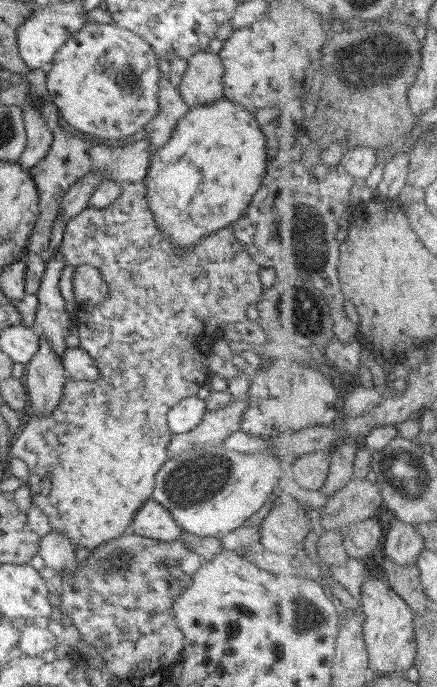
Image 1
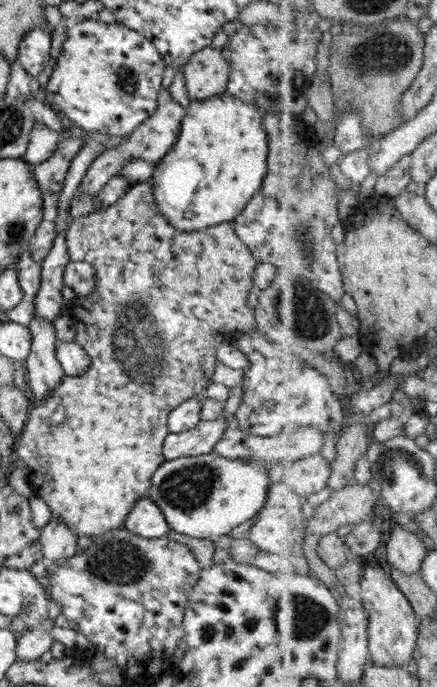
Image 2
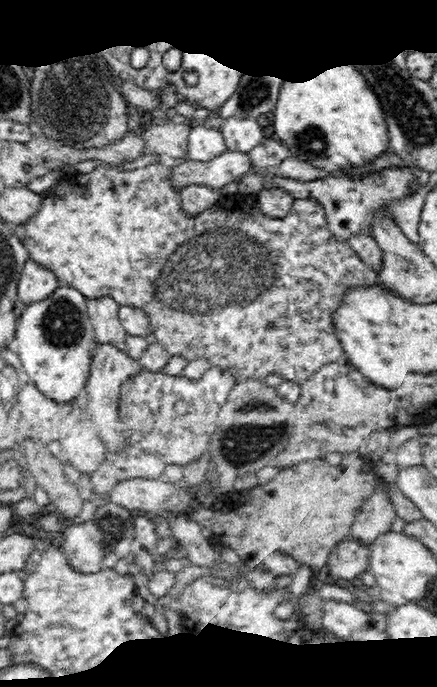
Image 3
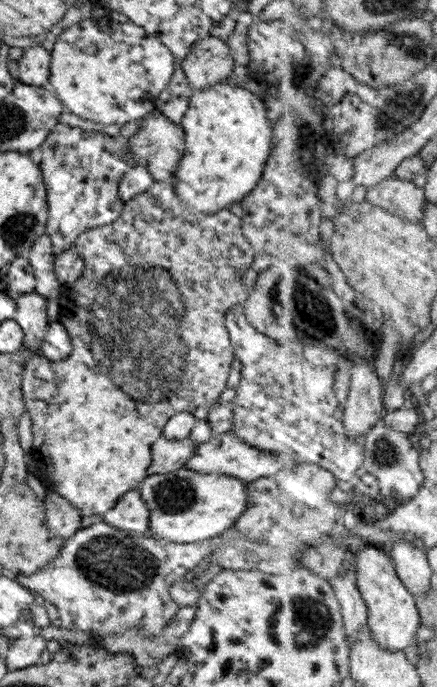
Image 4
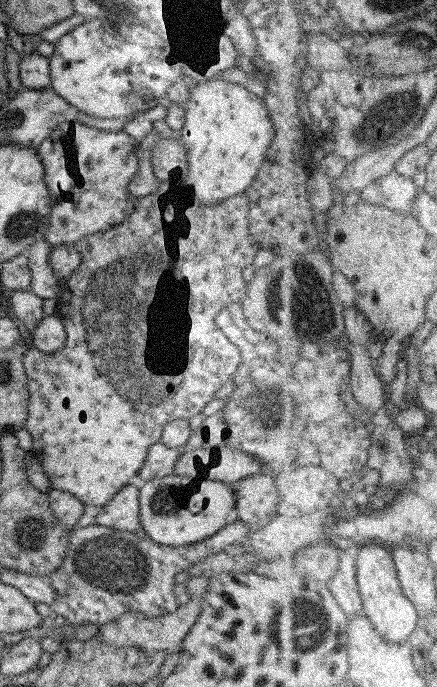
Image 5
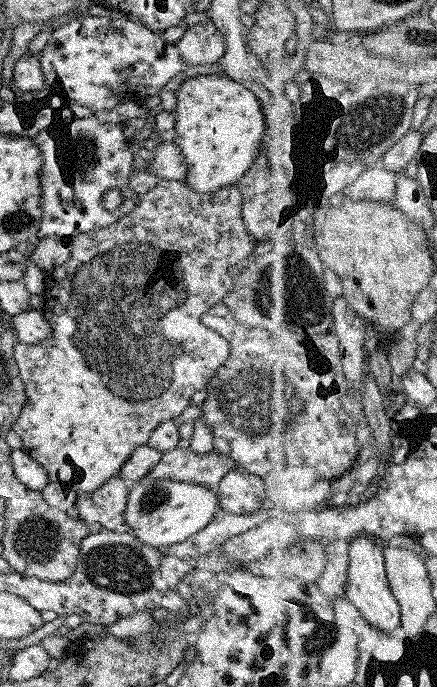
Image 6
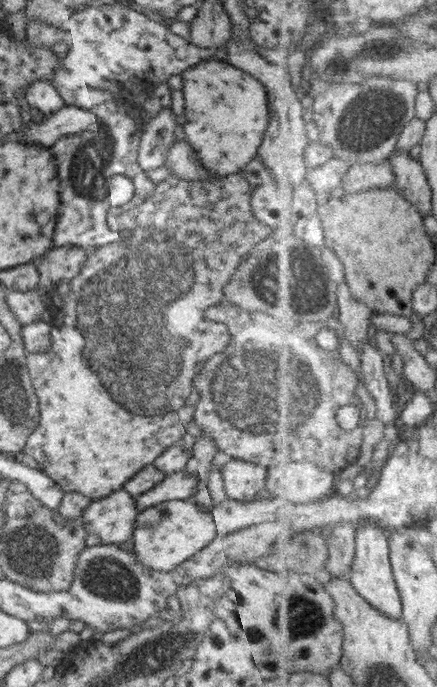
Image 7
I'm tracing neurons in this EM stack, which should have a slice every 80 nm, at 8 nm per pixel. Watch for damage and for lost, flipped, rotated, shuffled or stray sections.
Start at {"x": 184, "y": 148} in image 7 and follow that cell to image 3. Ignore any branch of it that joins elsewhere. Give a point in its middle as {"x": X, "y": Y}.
{"x": 407, "y": 272}

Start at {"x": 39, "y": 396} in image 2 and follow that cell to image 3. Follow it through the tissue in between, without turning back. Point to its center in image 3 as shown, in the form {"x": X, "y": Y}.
{"x": 230, "y": 164}

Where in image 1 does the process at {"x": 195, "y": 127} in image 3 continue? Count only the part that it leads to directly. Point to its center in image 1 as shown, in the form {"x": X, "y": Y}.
{"x": 20, "y": 344}

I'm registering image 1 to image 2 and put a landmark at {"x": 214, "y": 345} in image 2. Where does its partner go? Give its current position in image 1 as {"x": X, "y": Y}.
{"x": 214, "y": 345}

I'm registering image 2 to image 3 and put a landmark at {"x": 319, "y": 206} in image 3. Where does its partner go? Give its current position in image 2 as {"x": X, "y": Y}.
{"x": 79, "y": 228}

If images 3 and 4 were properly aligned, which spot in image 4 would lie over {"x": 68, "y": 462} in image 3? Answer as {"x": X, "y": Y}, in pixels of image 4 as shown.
{"x": 319, "y": 495}

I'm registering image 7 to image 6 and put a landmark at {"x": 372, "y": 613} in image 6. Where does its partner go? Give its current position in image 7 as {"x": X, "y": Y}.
{"x": 378, "y": 604}

